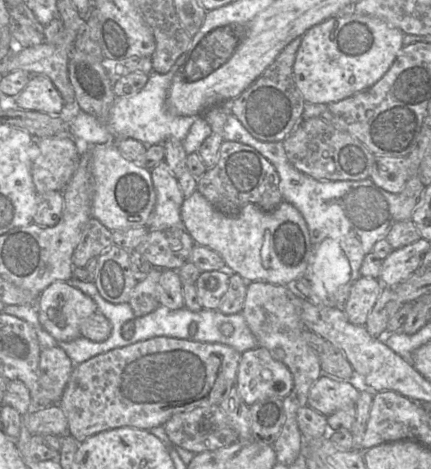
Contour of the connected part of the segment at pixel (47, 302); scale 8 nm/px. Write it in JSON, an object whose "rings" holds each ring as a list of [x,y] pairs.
{"rings":[[[55,281],[46,287],[36,302],[42,327],[58,342],[81,336],[81,322],[97,312],[95,301],[67,281]]]}

